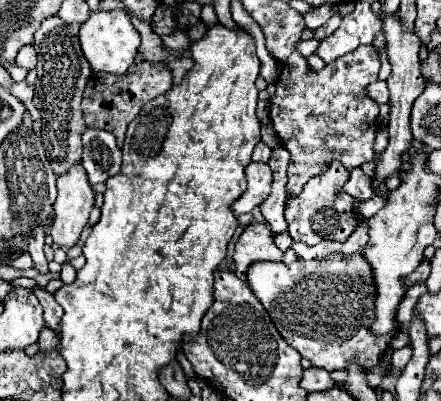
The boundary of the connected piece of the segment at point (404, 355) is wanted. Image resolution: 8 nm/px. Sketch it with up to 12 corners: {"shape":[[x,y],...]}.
{"shape":[[411,348],[397,350],[391,356],[393,368],[403,370],[411,360]]}

